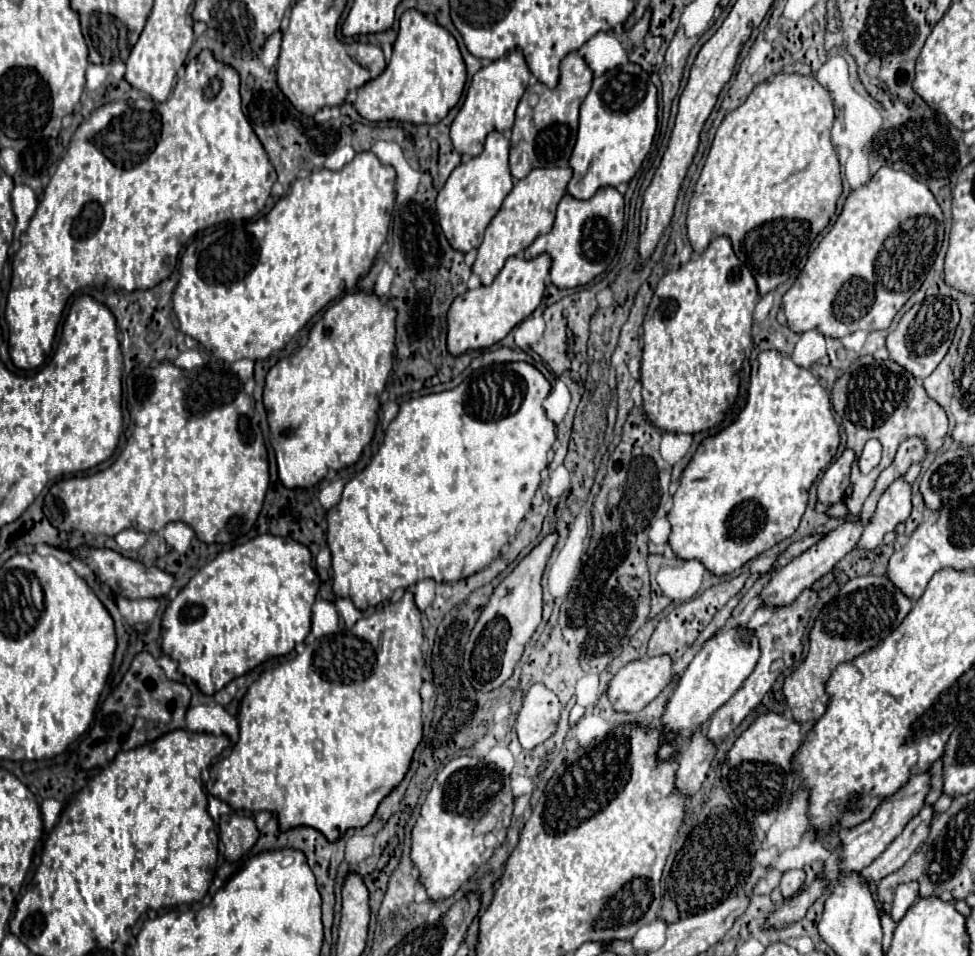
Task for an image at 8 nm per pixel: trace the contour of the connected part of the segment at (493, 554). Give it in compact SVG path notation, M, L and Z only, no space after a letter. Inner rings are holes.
M516 361L516 363L494 363L494 365L480 367L476 373L472 373L468 379L464 379L458 387L450 391L430 393L430 395L422 395L400 403L400 413L388 425L380 451L372 457L370 465L360 475L352 477L344 485L340 501L326 513L326 521L328 521L326 535L328 535L328 547L332 551L334 593L338 597L352 599L352 603L360 611L364 611L364 599L368 601L370 607L376 607L384 599L390 599L396 589L408 589L420 579L428 577L428 579L434 579L436 583L460 581L464 577L474 575L478 569L484 569L486 565L490 565L490 561L498 557L502 545L510 541L510 535L516 535L516 527L528 513L532 495L540 485L540 471L548 465L548 449L556 439L556 427L546 417L546 411L542 407L542 401L546 399L548 393L550 393L550 383L546 381L546 377L534 365Z

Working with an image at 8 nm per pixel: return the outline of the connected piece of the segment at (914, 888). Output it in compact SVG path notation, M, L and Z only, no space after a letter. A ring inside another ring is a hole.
M902 883L896 889L896 895L894 895L894 907L892 907L892 913L890 913L892 921L898 923L916 899L918 899L918 883Z

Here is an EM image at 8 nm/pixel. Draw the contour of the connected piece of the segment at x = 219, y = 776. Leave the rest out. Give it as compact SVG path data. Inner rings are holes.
M404 591L402 599L390 605L384 605L380 611L372 613L370 617L362 617L354 627L338 633L316 639L314 643L304 645L304 651L298 653L294 659L278 665L276 669L264 671L244 693L240 703L238 721L240 721L240 739L232 747L232 753L210 767L210 779L206 781L206 789L210 795L220 797L232 809L248 809L248 811L262 811L268 809L278 815L280 829L292 829L296 825L308 825L324 833L326 839L336 841L346 829L350 827L364 827L370 823L372 815L376 813L380 801L404 779L414 749L422 739L422 699L420 699L420 685L422 685L422 619L420 611L414 605L414 595Z

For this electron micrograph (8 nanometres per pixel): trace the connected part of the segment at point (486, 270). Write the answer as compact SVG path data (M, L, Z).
M552 167L552 169L534 169L526 179L520 179L512 191L506 195L500 211L494 215L490 225L486 227L484 241L478 247L478 257L472 265L472 273L476 273L484 285L490 285L492 279L504 267L504 261L512 255L522 253L538 235L548 233L554 223L554 213L558 201L566 193L566 185L572 179L570 167Z

